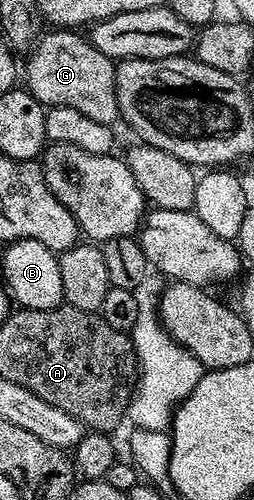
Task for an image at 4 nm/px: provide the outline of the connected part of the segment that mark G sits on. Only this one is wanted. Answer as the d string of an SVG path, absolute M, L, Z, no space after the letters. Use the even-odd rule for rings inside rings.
M55 28L50 32L52 34L44 33L35 43L35 49L30 51L26 89L44 107L77 108L77 112L89 116L89 120L111 126L114 118L120 117L115 91L116 63L109 56L97 52L95 45L74 29Z

